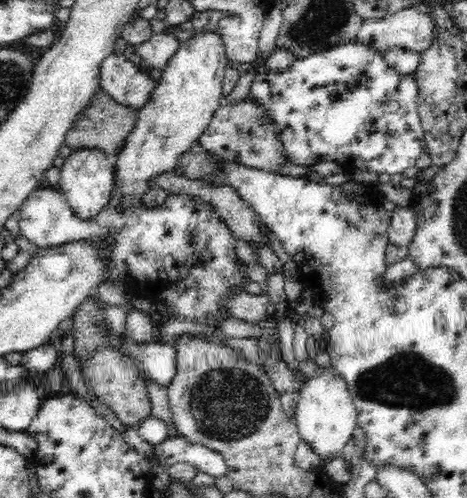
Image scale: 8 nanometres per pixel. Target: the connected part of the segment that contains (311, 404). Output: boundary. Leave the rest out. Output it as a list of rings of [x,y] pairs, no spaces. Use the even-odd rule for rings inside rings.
[[[331,368],[321,369],[319,375],[306,378],[298,400],[294,421],[301,440],[310,444],[323,460],[341,458],[344,446],[350,442],[358,426],[357,411],[346,381]]]

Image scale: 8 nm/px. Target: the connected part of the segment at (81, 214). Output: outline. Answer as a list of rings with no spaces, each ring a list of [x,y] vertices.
[[[73,149],[60,168],[60,179],[56,187],[66,197],[66,202],[74,211],[74,215],[82,221],[93,219],[103,208],[108,206],[112,198],[115,179],[116,159],[114,157],[102,154],[100,150]]]

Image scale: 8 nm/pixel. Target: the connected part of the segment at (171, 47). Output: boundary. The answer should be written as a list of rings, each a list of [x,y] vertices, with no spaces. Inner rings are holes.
[[[164,32],[154,33],[146,42],[135,45],[133,53],[138,54],[144,64],[159,73],[167,66],[180,45],[178,39],[172,35],[166,35]]]

